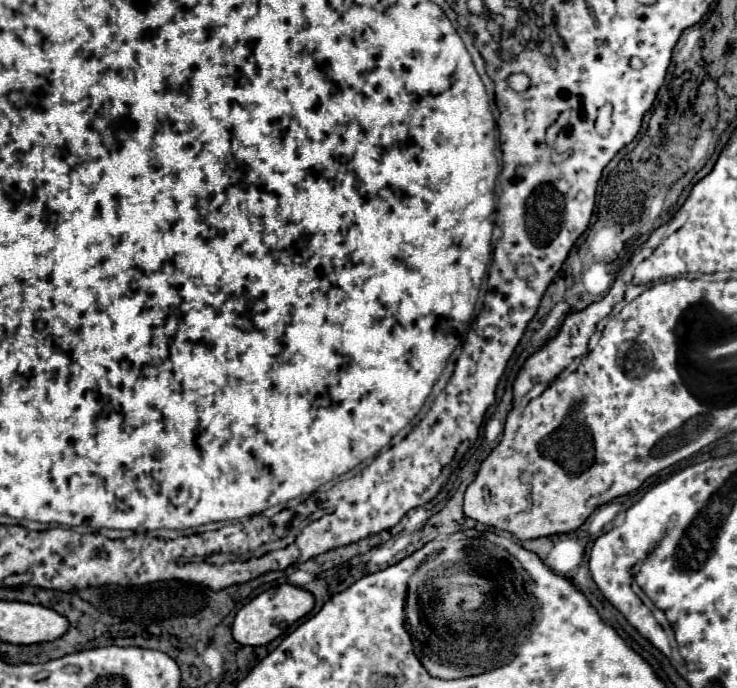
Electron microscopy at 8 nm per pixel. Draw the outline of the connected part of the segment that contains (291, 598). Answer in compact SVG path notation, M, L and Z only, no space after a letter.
M278 585L274 589L264 591L262 595L258 595L256 599L252 599L250 603L246 603L238 613L236 619L232 623L232 637L236 643L240 645L250 645L250 647L260 647L260 645L268 645L270 641L274 641L276 637L284 635L288 627L292 627L298 619L306 617L314 607L314 597L312 593L294 587L294 585Z

